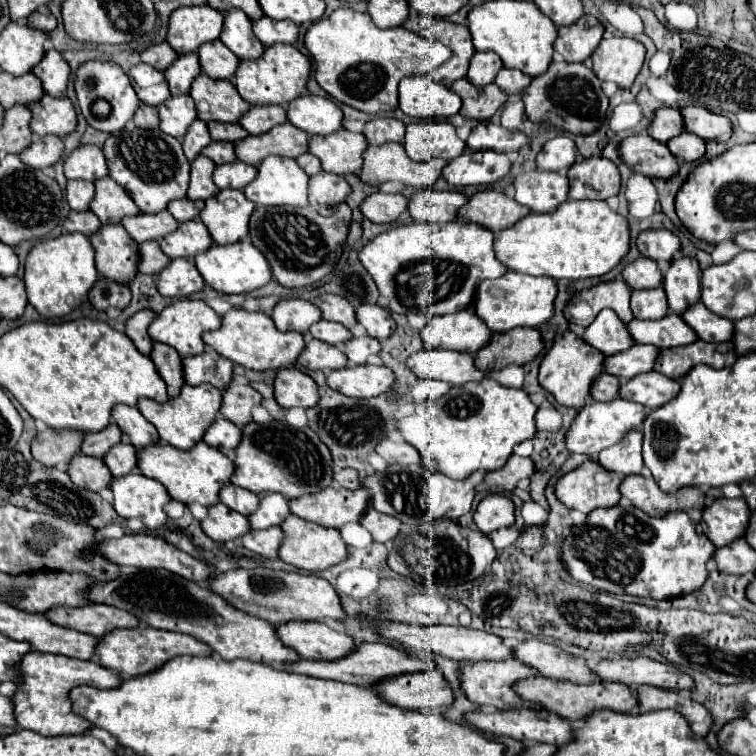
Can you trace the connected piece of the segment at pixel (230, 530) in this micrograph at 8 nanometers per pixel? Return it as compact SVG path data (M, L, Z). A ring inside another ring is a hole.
M222 503L208 507L208 517L200 521L202 531L214 539L214 541L230 541L242 537L246 531L250 531L250 523L244 515L238 515L236 511L226 509Z

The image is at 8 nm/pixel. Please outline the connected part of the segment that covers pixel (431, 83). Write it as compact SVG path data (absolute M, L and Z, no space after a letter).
M430 75L402 77L398 87L398 107L416 119L450 117L460 111L460 97Z

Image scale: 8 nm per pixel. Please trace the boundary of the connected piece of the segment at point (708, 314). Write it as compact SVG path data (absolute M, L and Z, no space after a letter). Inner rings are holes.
M698 301L698 303L694 303L694 307L686 309L682 313L682 319L688 323L688 327L694 329L694 333L702 341L728 341L728 339L732 339L732 331L734 331L732 321L718 317L716 313L706 309L706 305L702 305L702 301Z

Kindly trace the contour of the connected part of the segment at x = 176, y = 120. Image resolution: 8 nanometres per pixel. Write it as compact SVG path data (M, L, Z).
M178 95L166 99L166 103L158 105L160 129L176 139L182 139L188 125L196 119L196 107L190 95Z

